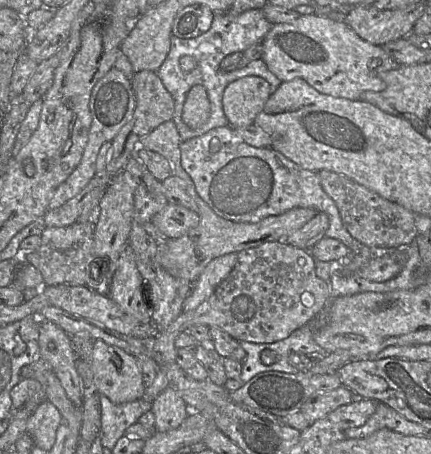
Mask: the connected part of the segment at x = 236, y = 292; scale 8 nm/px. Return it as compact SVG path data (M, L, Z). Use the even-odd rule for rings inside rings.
M286 241L265 242L240 251L237 253L237 262L233 270L207 300L195 310L182 312L166 329L155 333L152 339L152 350L156 354L158 365L176 363L175 339L193 325L218 327L238 342L263 344L287 338L327 308L330 298L329 282L316 275L315 263L316 260L306 248L296 247Z

